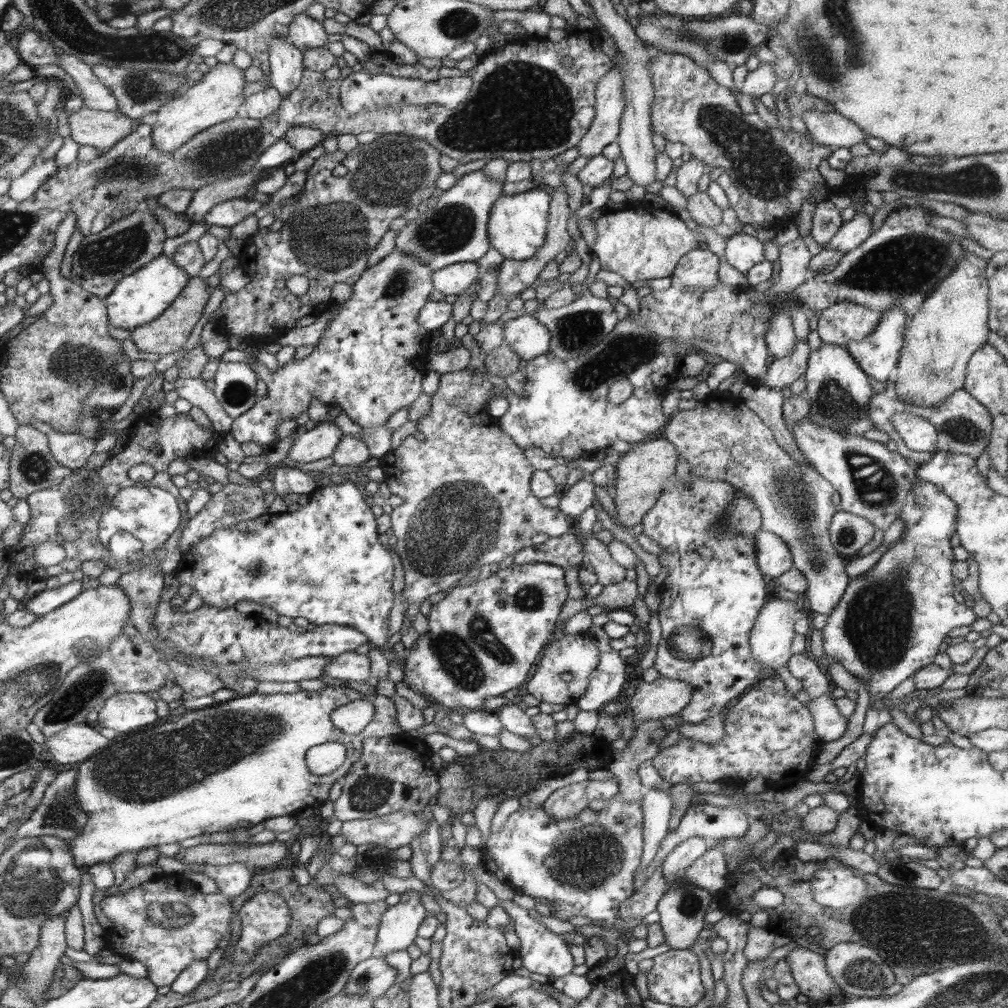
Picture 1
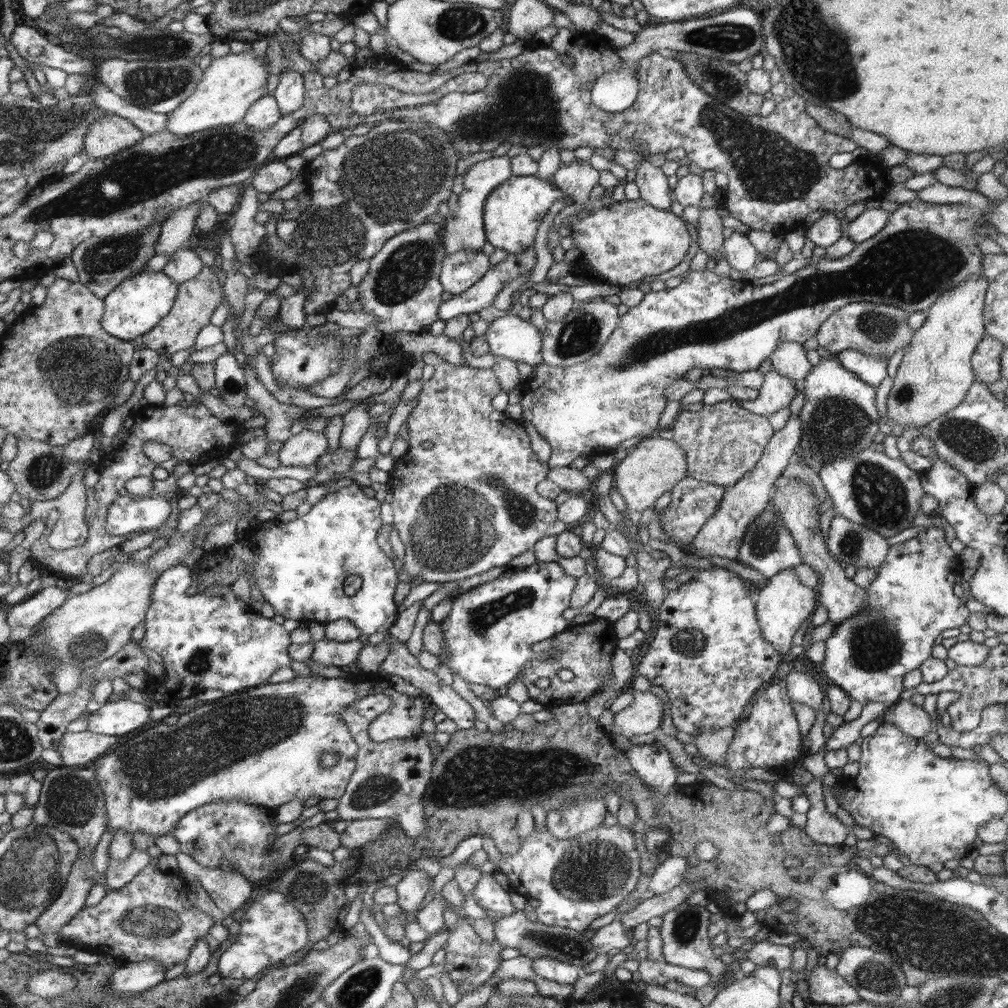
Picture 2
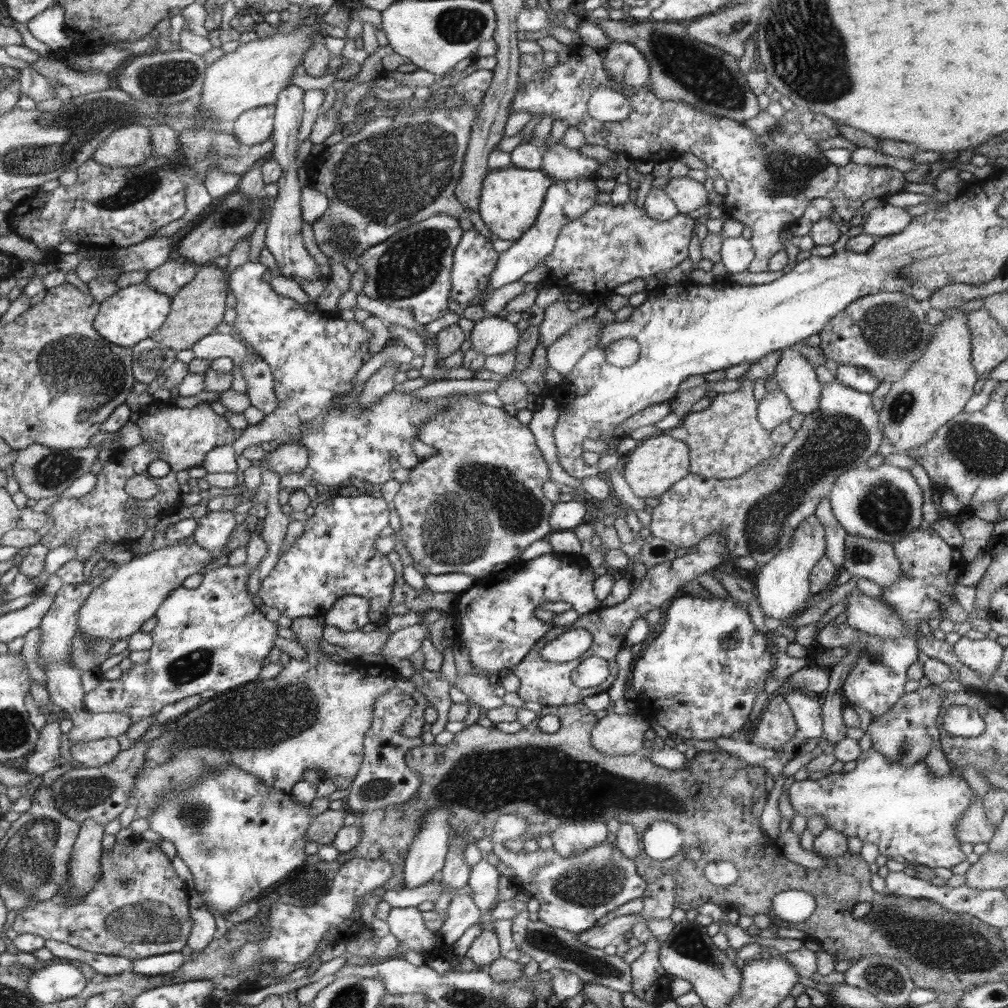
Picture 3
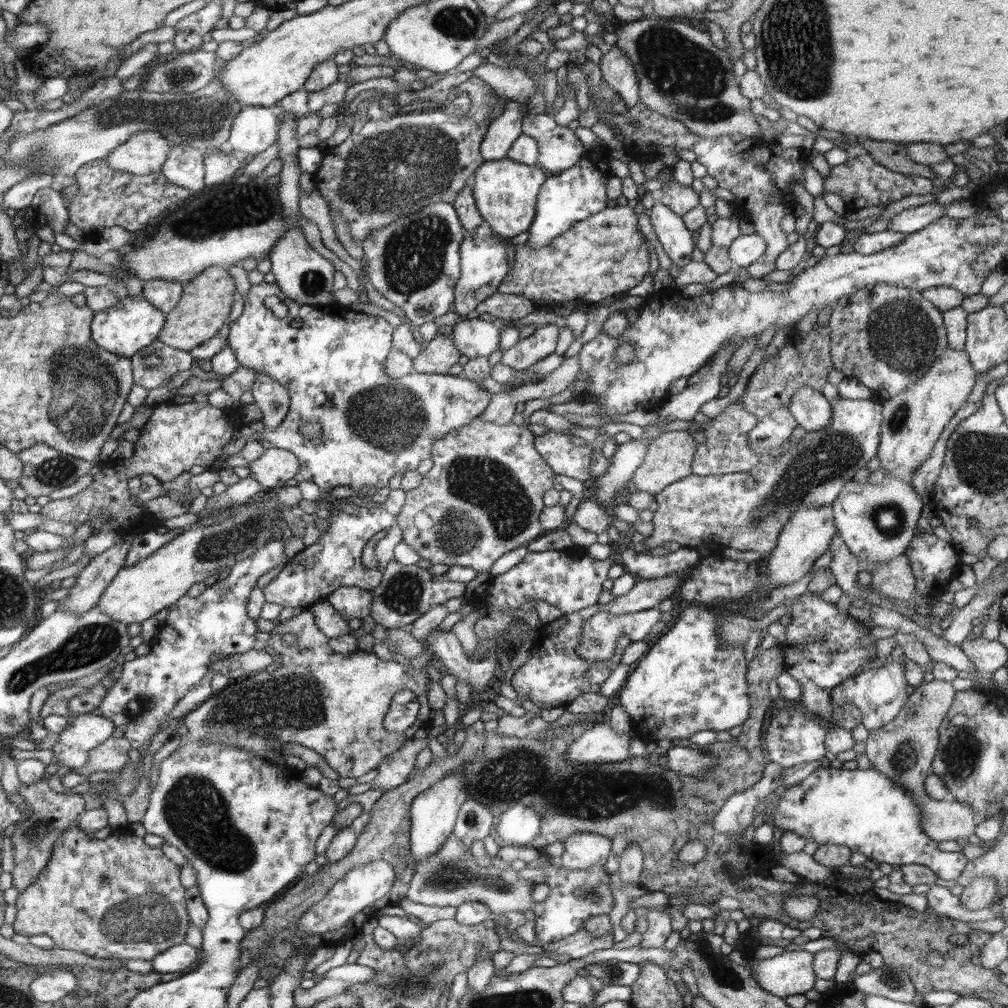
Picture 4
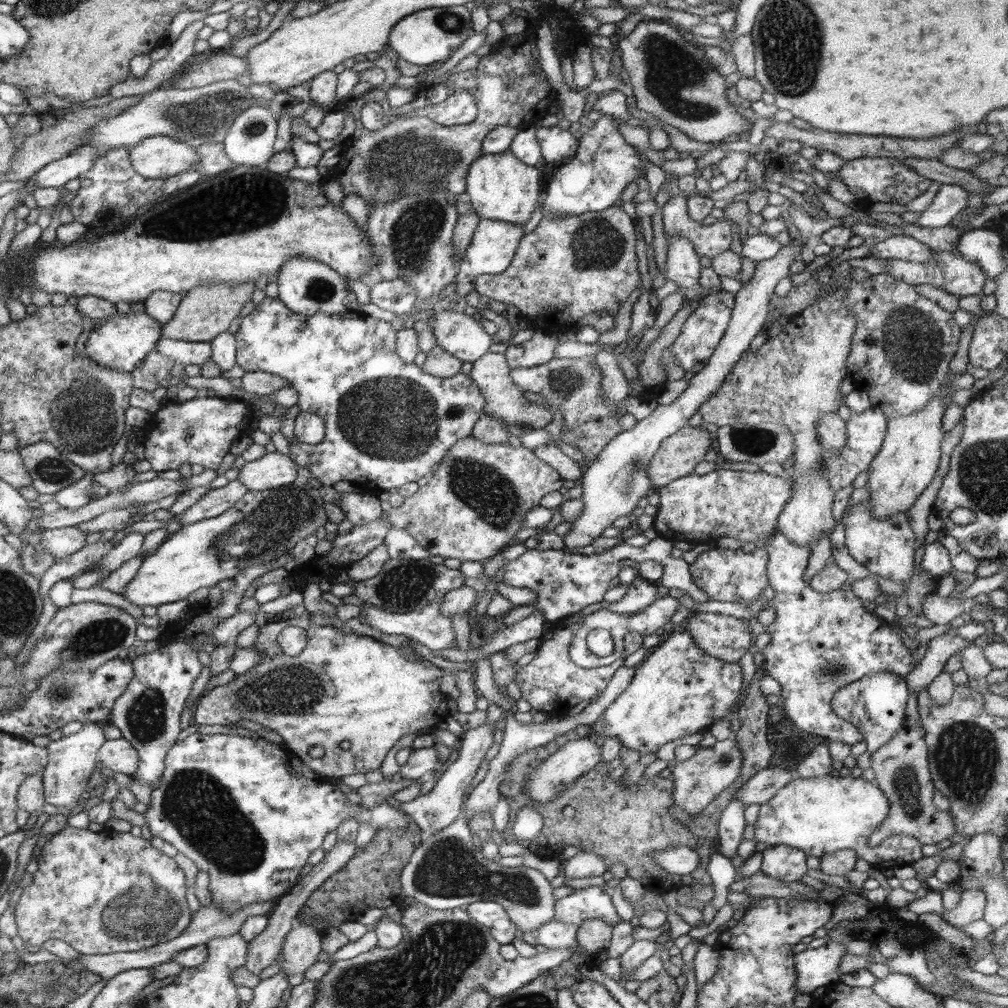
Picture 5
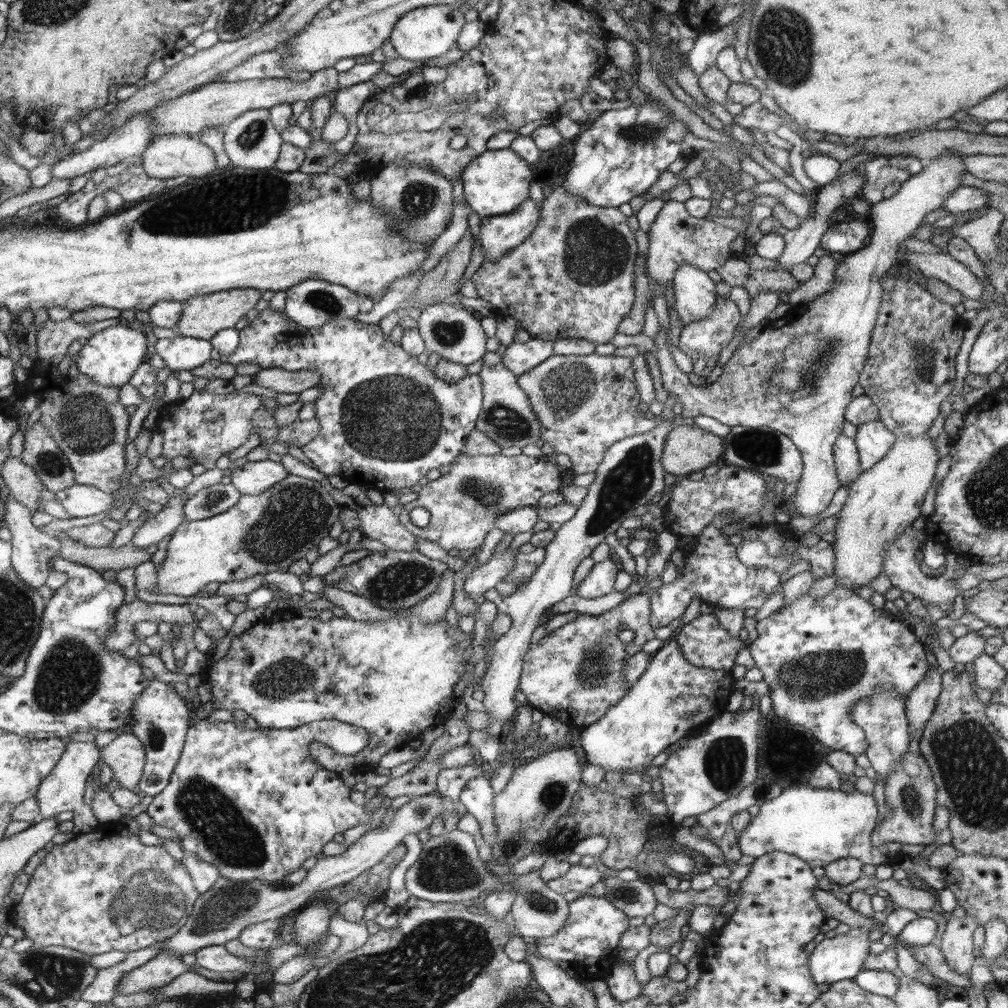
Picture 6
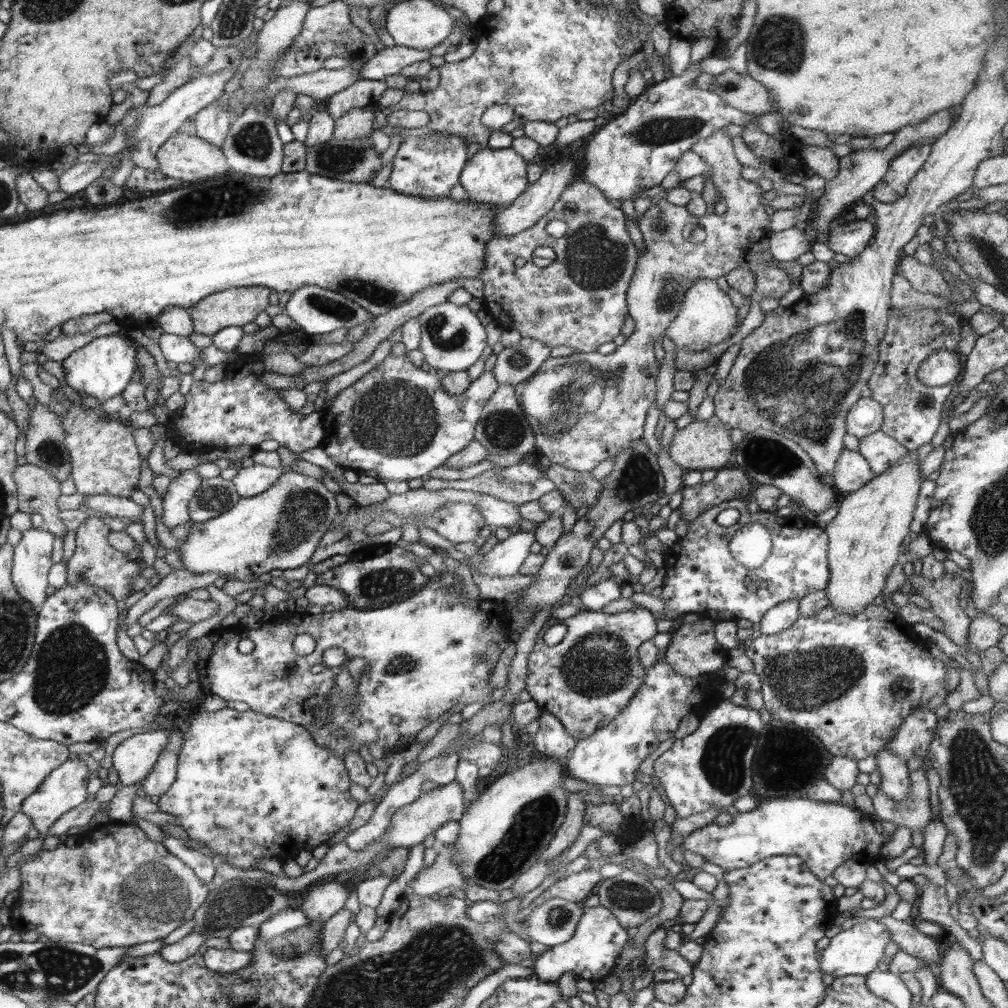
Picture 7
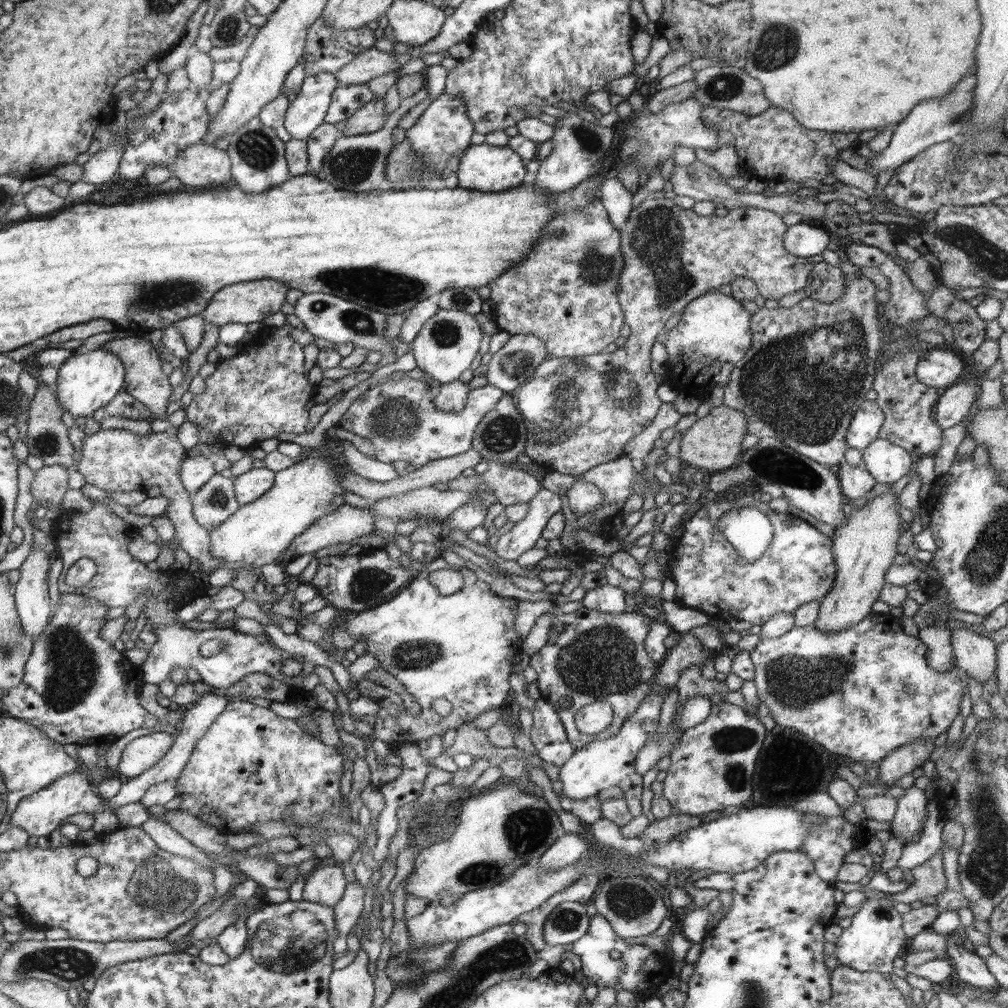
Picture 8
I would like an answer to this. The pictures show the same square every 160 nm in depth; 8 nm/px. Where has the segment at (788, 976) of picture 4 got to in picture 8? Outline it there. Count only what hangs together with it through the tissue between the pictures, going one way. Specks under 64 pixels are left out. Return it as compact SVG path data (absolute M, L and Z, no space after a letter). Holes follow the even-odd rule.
M871 897L865 900L860 910L851 917L851 925L843 929L836 942L834 954L840 965L854 968L858 972L893 972L894 958L904 955L908 946L902 914L894 908L895 900L891 897Z

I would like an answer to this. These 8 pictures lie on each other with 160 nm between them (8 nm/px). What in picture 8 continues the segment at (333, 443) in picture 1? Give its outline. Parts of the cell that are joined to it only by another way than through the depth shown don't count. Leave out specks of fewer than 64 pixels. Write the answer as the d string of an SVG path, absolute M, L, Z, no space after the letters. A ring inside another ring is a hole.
M268 467L253 468L233 478L235 496L240 505L248 505L269 492L276 483L276 473Z

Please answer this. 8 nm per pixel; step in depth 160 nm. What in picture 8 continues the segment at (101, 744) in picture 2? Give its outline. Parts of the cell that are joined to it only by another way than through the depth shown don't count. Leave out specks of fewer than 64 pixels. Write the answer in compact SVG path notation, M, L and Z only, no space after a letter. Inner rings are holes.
M150 732L128 743L122 750L117 773L123 779L136 779L156 767L171 750L176 737L166 732Z

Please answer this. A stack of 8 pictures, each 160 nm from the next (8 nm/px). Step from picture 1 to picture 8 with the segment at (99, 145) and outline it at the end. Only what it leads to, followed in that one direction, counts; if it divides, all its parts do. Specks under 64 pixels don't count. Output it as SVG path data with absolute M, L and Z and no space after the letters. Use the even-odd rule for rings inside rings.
M200 142L178 153L172 176L194 188L218 188L233 183L232 158L215 145Z

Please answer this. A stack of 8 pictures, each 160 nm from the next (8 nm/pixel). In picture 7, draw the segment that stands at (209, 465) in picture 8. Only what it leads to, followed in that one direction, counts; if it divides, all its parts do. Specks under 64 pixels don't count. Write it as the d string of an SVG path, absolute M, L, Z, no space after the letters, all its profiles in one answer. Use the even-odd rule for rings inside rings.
M195 468L186 469L173 478L173 482L167 487L162 495L164 510L161 519L169 530L191 521L188 504L196 495L202 480Z

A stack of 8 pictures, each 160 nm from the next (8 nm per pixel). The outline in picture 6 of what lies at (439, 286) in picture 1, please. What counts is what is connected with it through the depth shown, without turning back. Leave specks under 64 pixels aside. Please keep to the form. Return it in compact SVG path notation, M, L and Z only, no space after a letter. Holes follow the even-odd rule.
M528 198L512 212L481 217L480 242L485 250L485 260L498 260L505 252L522 244L532 234L539 216L538 204Z

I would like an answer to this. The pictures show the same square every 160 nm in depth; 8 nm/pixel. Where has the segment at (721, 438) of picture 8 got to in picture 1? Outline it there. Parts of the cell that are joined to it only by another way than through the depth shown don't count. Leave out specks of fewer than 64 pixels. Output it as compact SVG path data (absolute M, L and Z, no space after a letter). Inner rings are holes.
M656 438L644 444L633 443L628 453L619 458L614 464L615 479L611 485L616 490L613 499L621 526L631 530L641 523L658 501L668 480L673 478L679 457L677 448L668 439Z

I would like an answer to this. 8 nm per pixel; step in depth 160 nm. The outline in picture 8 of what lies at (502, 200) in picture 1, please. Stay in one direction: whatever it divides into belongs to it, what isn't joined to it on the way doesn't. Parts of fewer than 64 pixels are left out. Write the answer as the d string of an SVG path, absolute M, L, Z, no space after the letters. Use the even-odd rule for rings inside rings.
M470 144L459 158L458 186L471 191L500 192L524 185L528 180L526 162L509 147L488 144Z

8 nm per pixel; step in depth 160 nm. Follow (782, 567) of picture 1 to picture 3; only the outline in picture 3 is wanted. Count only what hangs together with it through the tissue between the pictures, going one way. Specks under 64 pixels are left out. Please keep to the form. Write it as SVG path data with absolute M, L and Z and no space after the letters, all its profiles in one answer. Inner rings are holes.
M837 380L822 384L821 387L819 409L804 417L802 426L795 432L793 439L765 459L765 465L756 465L742 473L742 476L734 477L734 480L717 480L714 477L705 479L689 472L672 485L670 491L660 496L658 506L652 510L649 526L651 536L668 540L682 549L696 547L702 540L708 539L708 536L722 533L726 535L726 549L732 561L750 556L756 561L756 566L762 568L773 560L778 552L782 552L782 548L792 542L794 532L802 520L816 513L818 503L824 497L829 497L834 481L851 468L865 465L868 458L876 454L884 439L879 425L879 412L872 405L870 393L856 392Z

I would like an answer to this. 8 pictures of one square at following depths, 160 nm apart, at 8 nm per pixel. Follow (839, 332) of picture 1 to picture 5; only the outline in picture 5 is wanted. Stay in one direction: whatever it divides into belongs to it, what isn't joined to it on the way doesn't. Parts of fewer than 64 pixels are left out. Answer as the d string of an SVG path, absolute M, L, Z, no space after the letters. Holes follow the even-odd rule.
M879 273L866 281L853 281L845 287L844 292L846 292L847 296L843 300L853 312L853 317L856 317L858 321L857 331L854 333L853 343L851 344L851 349L846 359L848 377L851 378L856 389L867 391L870 400L872 400L872 406L880 407L889 419L895 416L902 416L903 414L918 412L933 400L934 395L940 390L941 384L949 376L950 367L948 366L950 366L950 360L956 354L961 334L961 326L954 320L951 312L948 312L948 310L942 308L942 305L936 304L933 300L920 295L915 286L910 286L910 284L906 284L906 282L896 280L896 278L892 277L888 273Z

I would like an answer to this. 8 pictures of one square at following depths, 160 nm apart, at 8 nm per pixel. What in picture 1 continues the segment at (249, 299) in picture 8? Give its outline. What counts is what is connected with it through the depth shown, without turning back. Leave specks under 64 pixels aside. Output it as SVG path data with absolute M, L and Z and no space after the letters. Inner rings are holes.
M198 276L191 277L181 296L158 319L148 324L143 324L143 326L139 326L131 331L131 340L139 348L140 352L150 352L150 354L163 356L172 354L172 352L178 352L178 348L184 346L184 342L188 340L194 324L200 320L202 310L204 310L208 298L210 298L210 290L206 286L206 281L206 279Z

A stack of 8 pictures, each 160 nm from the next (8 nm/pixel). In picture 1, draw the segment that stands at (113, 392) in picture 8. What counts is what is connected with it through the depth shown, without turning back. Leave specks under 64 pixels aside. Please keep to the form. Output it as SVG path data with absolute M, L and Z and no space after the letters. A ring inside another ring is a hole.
M163 253L156 259L142 265L136 272L124 276L116 284L112 293L105 298L108 304L109 324L116 328L124 328L132 331L143 324L148 324L156 320L181 296L189 283L190 277L182 267L178 266L172 259L166 257Z

